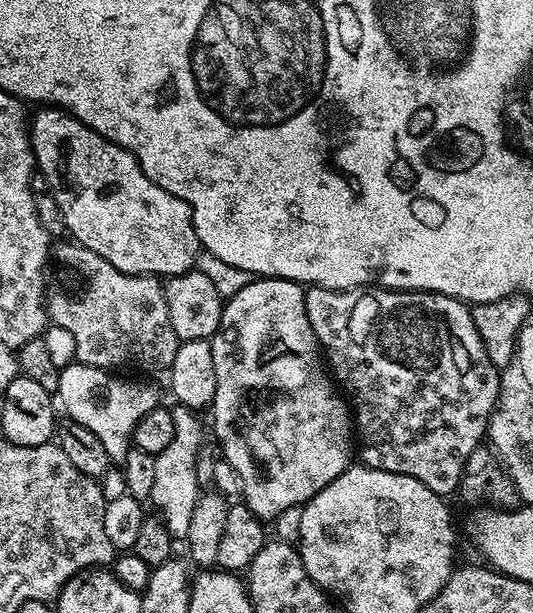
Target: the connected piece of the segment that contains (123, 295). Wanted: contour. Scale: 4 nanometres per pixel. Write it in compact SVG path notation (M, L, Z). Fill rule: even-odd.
M68 244L69 246L61 246L58 248L56 247L55 250L55 266L57 262L57 271L52 271L51 274L51 322L53 322L57 326L62 326L63 329L66 330L67 333L73 337L73 350L75 353L76 361L82 362L83 364L87 364L88 366L100 366L101 369L112 371L114 368L121 368L117 366L134 366L137 370L161 370L161 372L168 371L170 364L173 363L175 360L175 352L177 351L177 347L179 345L179 339L175 336L175 328L171 328L171 316L167 316L167 300L165 299L165 288L162 282L162 279L157 276L150 276L147 274L124 274L123 272L119 272L119 268L115 268L111 264L107 264L107 260L103 260L103 256L99 256L95 252L91 252L85 246L79 246L76 244Z

